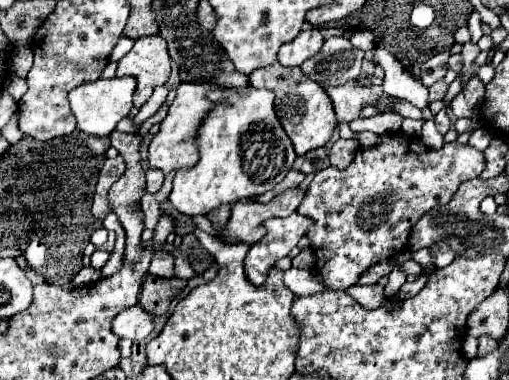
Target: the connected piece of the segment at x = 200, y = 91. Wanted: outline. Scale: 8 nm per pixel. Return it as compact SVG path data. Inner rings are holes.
M179 84L175 100L169 108L167 118L161 122L161 130L155 134L155 138L149 144L149 168L161 170L165 176L173 170L189 170L195 166L199 154L195 146L195 134L197 126L203 122L205 114L211 110L211 102L205 98L209 90L215 90L215 86L201 86L201 84Z

